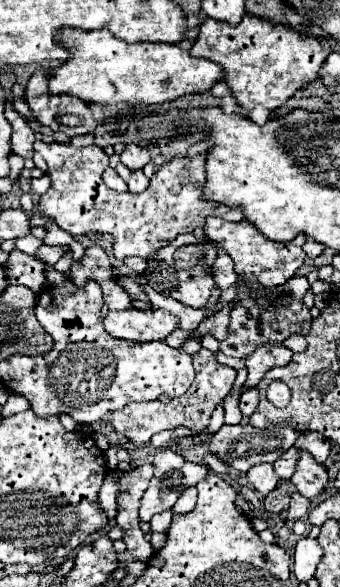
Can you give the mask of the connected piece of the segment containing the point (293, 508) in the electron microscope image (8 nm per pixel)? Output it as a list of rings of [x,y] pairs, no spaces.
[[[294,492],[290,496],[290,508],[288,508],[288,520],[300,520],[302,516],[306,516],[308,508],[310,508],[310,500],[304,498],[300,492]]]

